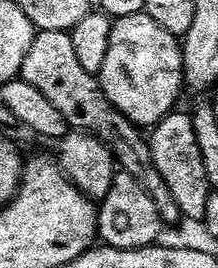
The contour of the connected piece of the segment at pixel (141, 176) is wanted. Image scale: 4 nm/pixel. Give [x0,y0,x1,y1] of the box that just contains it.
[18,30,180,225]

